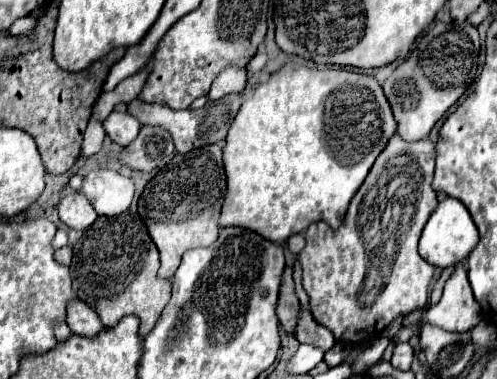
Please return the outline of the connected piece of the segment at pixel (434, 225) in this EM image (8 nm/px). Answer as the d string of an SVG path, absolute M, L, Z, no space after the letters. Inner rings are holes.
M447 197L437 205L437 209L431 213L423 229L423 235L419 239L419 255L435 267L449 267L461 263L477 245L477 241L479 241L479 231L471 219L469 209L465 209L461 201Z

